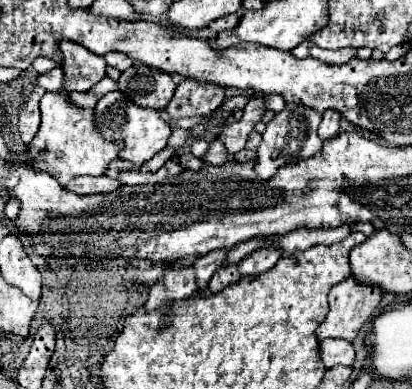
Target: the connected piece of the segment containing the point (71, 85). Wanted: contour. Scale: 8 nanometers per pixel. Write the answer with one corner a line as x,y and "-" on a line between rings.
68,39
60,41
60,49
64,53
62,71
66,77
66,91
90,91
106,77
106,61
100,55
94,55
92,51
86,51
86,47

